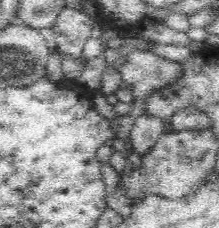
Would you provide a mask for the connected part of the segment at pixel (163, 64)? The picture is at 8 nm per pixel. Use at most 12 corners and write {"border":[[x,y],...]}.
{"border":[[108,48],[107,63],[132,92],[134,117],[147,96],[170,84],[178,62],[137,50]]}

